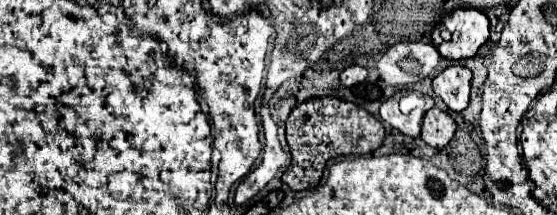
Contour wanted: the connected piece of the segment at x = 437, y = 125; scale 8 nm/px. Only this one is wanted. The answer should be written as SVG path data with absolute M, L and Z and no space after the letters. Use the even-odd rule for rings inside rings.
M437 106L427 110L421 126L421 138L433 148L445 148L455 134L455 120Z

